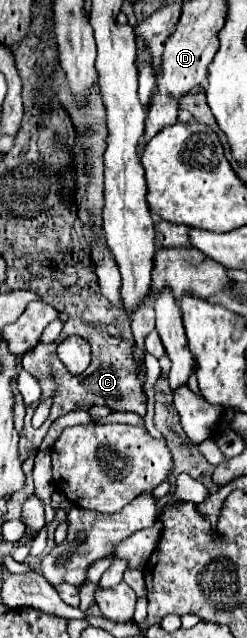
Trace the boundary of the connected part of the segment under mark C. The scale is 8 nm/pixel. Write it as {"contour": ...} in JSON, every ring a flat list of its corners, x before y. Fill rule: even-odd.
{"contour":[[70,318,70,320,64,324,64,330,62,330,62,334,58,336,58,340,54,340,54,342,50,342,50,344,40,342,40,344,34,346,30,352,26,352,26,354,22,356,22,366,24,366,26,372,30,372,32,376,38,378,38,382,40,382,40,386,42,386,42,398,40,398,40,400,52,396,54,390,58,390,58,396,56,396,56,400,54,400,54,404,52,404,52,408,50,408,50,416,46,418,46,422,44,422,40,428,34,428,34,426,32,426,32,416,34,410,36,410,36,406,38,406,38,402,26,408,24,434,22,434,22,438,20,438,20,456,22,456,22,460,26,460,30,448,38,448,38,446,40,446,40,442,42,442,42,438,46,436,50,424,52,424,56,418,60,418,60,416,64,416,64,414,68,414,68,412,72,412,72,410,78,410,78,408,88,410,88,408,92,408,94,404,104,404,104,406,110,406,112,410,130,410,130,412,136,412,136,414,144,416,144,414,146,414,146,394,144,394,140,382,136,380,136,366,134,366,134,360,132,360,132,354,130,354,130,352,142,352,142,350,140,350,138,346,132,346,132,344,124,342,124,340,112,338,112,336,108,336,106,332,96,330,94,326,88,326,88,324,82,322,80,318],[72,334,76,334,76,336,80,336,80,338,84,338,84,340,94,340,92,362,90,362,90,366,84,370,84,374,80,374,80,376,70,374,70,372,64,368,64,364,58,360,58,356,56,356,56,346,62,342,62,338,72,336]]}

